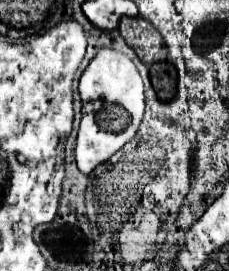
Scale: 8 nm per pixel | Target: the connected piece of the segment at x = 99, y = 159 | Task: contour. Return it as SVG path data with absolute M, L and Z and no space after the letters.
M102 48L82 72L78 92L82 98L82 120L74 154L80 172L90 174L134 138L144 114L144 86L138 68L126 54Z

